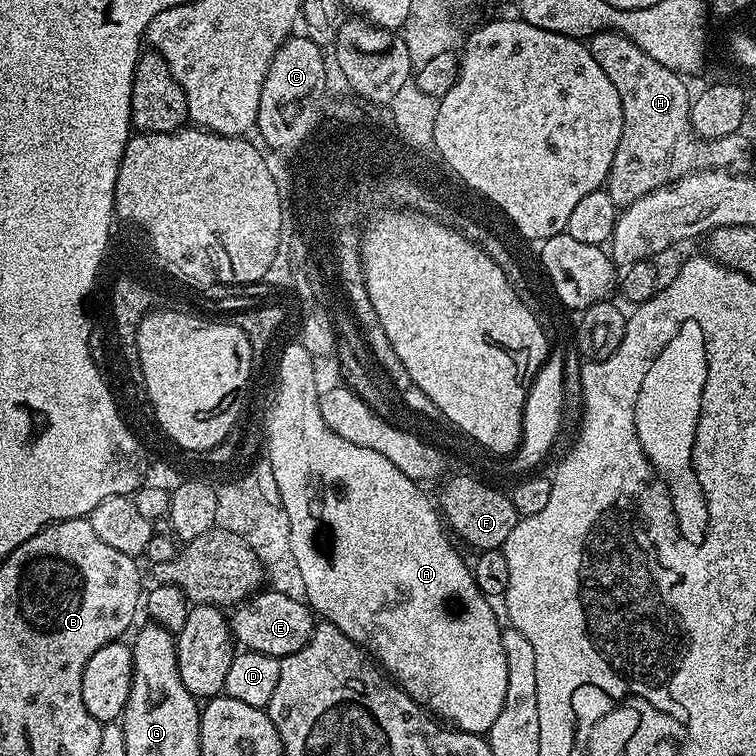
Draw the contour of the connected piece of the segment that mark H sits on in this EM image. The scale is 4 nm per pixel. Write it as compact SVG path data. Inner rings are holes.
M595 32L587 45L590 54L594 54L594 62L614 82L614 90L618 90L622 102L622 138L606 181L606 190L618 206L633 204L638 198L692 172L727 170L748 174L753 171L752 144L744 134L735 132L717 140L702 140L696 135L690 118L690 91L679 72L666 70L662 62L654 62L646 50L638 50L620 32Z

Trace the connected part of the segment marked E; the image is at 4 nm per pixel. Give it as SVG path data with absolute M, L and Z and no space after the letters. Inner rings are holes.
M273 590L258 592L237 605L233 612L230 616L233 639L247 651L270 654L279 660L297 653L312 637L316 625L315 615L307 603Z

